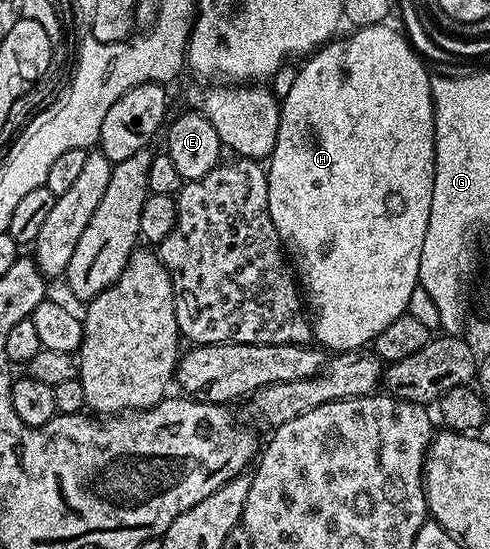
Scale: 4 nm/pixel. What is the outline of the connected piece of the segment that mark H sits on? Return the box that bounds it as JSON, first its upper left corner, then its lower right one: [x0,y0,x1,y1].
[268,24,434,352]

